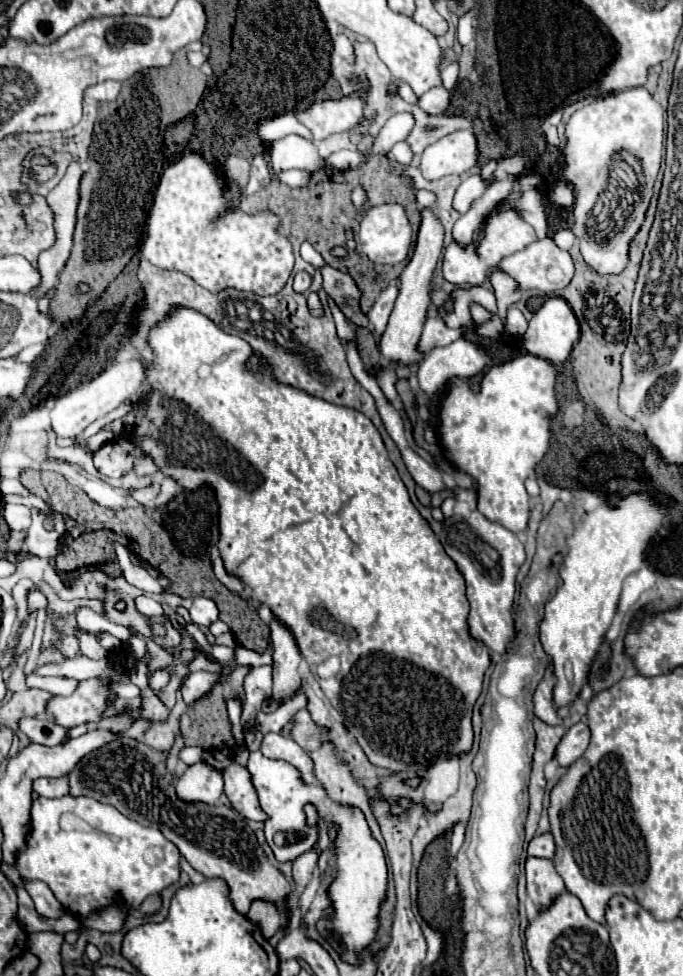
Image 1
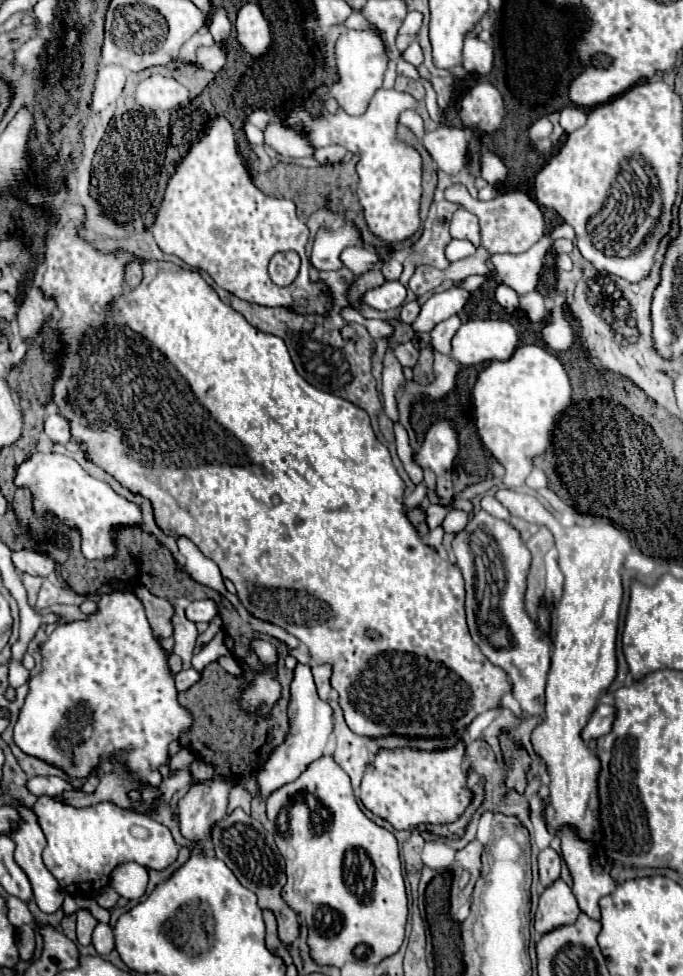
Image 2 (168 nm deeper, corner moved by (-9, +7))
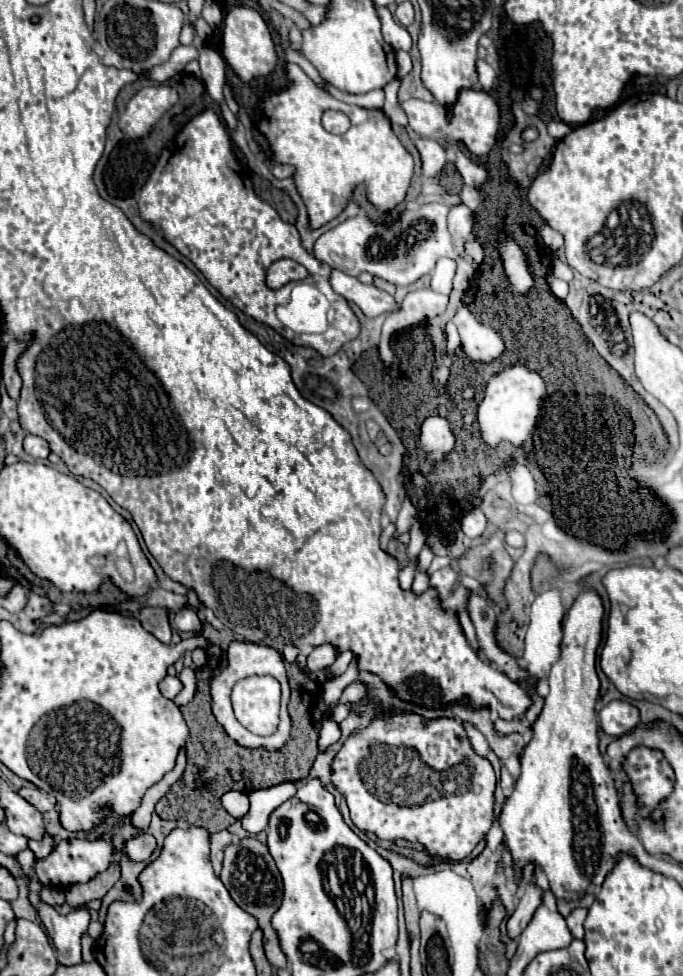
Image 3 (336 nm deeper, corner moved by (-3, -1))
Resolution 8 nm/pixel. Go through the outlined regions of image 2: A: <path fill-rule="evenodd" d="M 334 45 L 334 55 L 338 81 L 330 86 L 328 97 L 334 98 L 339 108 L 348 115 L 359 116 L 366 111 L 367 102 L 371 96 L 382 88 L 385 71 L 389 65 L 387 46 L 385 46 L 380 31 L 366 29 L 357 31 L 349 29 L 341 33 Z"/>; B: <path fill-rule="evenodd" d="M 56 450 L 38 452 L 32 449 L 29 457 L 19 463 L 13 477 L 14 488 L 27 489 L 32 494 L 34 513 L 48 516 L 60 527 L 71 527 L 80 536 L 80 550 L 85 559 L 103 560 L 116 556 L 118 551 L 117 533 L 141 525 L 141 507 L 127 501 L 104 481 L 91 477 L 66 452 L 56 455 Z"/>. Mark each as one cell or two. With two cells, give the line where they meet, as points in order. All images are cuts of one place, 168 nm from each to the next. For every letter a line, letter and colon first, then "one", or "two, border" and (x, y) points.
A: one
B: one

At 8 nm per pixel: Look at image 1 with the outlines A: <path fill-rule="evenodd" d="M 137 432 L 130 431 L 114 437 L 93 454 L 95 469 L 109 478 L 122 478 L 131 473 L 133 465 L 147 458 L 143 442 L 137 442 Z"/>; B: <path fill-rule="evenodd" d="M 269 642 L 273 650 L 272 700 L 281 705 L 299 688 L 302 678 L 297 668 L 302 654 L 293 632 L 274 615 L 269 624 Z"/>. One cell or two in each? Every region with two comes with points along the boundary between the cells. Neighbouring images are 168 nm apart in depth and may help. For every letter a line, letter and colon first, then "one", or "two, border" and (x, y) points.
A: one
B: one

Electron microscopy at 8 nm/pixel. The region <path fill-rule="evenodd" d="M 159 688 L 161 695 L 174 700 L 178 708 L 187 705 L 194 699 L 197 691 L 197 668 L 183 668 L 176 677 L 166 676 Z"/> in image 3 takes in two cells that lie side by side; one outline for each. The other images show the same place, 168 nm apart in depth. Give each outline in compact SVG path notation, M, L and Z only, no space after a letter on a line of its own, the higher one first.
M183 668L179 675L183 683L183 689L174 697L174 703L179 707L187 705L194 699L197 691L197 668Z
M166 676L163 681L160 682L160 692L165 698L174 700L174 697L180 693L183 689L183 683L177 676Z

